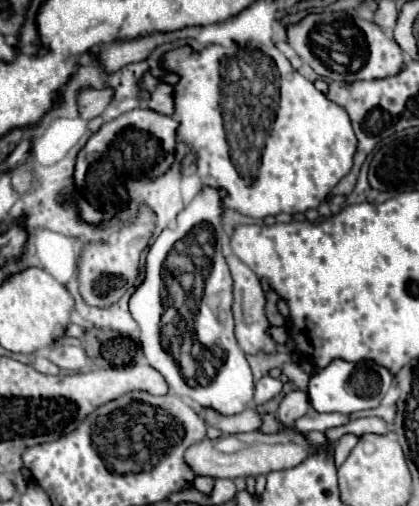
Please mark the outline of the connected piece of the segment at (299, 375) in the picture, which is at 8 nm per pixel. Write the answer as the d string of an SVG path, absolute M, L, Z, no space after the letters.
M287 362L283 365L282 372L293 382L300 390L306 391L310 375L305 373L297 363Z

